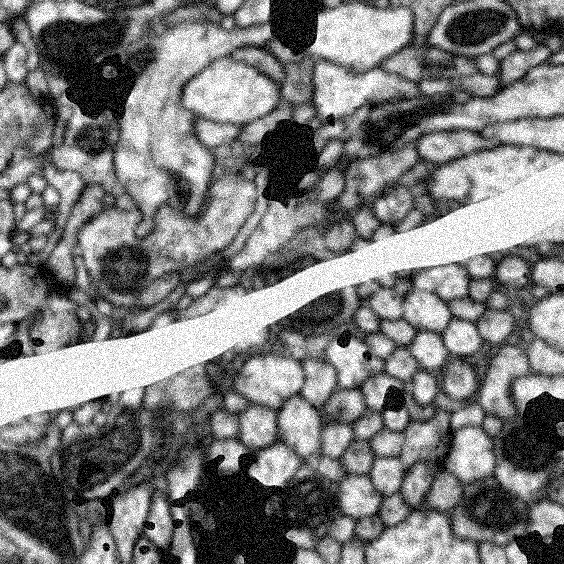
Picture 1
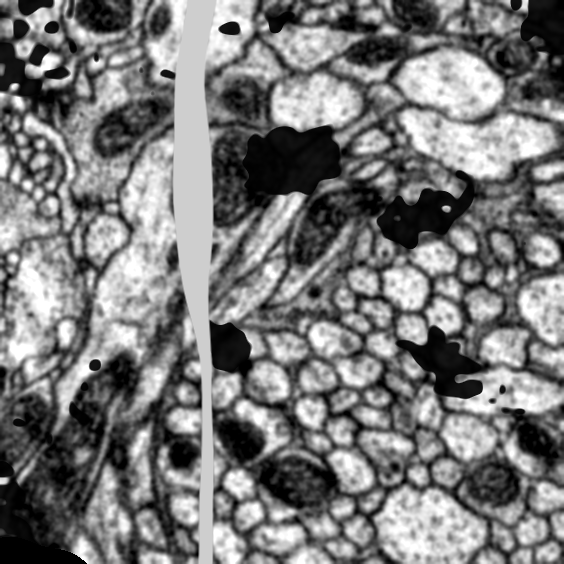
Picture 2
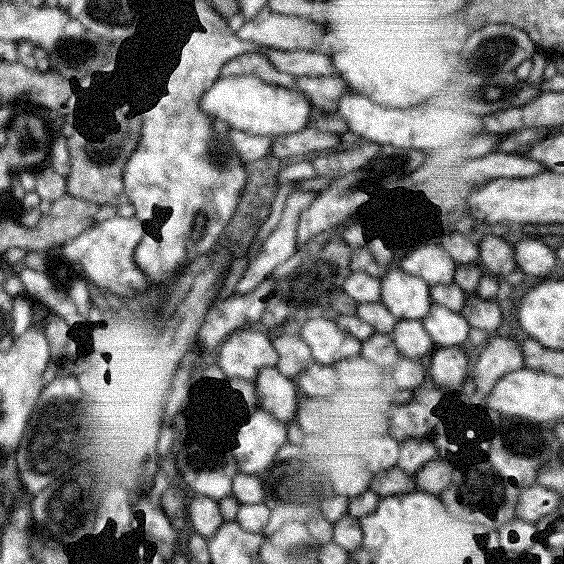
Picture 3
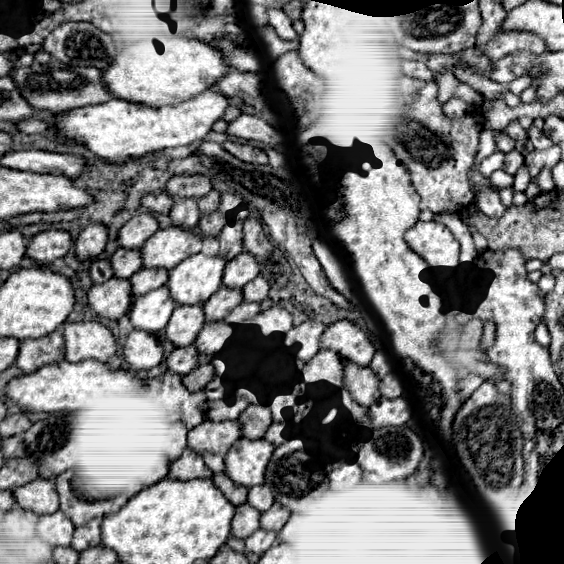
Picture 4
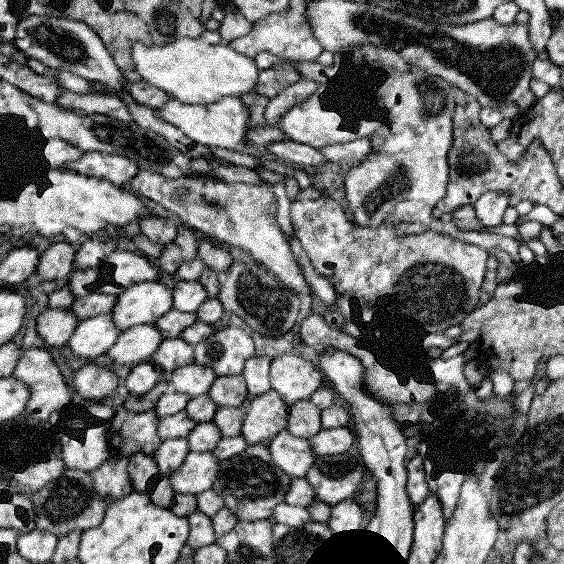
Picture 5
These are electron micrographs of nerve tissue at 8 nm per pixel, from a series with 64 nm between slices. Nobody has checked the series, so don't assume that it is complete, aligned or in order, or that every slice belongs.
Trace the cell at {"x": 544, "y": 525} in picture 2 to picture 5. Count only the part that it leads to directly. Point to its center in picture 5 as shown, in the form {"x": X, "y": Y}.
{"x": 38, "y": 549}

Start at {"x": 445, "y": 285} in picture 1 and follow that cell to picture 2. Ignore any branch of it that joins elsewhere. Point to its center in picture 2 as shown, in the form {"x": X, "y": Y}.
{"x": 436, "y": 256}

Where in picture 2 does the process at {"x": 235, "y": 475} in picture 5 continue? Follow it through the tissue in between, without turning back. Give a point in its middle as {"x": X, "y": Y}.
{"x": 295, "y": 484}

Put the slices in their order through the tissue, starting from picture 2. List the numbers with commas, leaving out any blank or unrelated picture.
2, 4, 3, 1, 5

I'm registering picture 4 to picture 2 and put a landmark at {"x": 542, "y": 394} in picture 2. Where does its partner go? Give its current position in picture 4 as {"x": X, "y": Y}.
{"x": 49, "y": 388}

